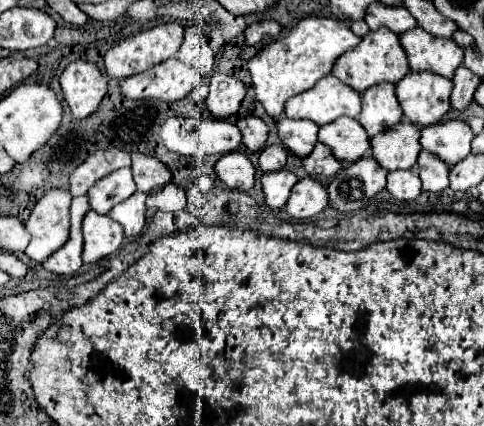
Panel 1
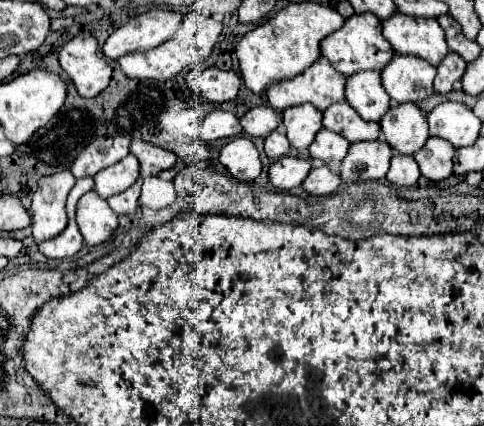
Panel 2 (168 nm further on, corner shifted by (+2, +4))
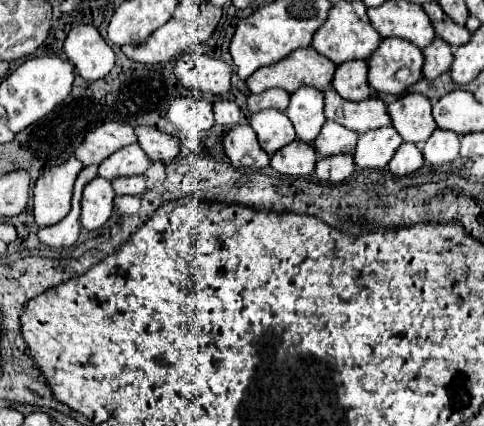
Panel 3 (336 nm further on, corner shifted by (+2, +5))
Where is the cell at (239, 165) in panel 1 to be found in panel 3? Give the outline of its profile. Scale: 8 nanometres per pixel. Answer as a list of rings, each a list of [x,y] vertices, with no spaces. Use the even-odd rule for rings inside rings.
[[[236,125],[228,131],[228,135],[222,141],[226,157],[232,161],[234,167],[252,167],[252,169],[264,169],[270,165],[268,153],[262,151],[256,133],[250,125]]]

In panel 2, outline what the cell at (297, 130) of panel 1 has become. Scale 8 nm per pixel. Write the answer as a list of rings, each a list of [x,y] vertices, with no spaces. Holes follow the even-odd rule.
[[[312,104],[292,106],[284,110],[284,130],[290,144],[298,150],[304,150],[314,140],[314,134],[322,128],[322,112]]]

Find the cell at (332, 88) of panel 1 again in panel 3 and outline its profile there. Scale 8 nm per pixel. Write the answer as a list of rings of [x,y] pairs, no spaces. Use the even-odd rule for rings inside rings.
[[[296,49],[288,61],[280,65],[268,65],[268,69],[258,69],[246,83],[248,89],[256,95],[280,87],[288,93],[294,93],[302,85],[326,91],[332,85],[336,65],[320,55],[316,49]]]

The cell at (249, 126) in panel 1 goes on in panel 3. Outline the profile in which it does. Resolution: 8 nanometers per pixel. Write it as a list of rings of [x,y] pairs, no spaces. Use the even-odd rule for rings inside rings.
[[[270,89],[268,93],[260,93],[260,97],[250,95],[248,97],[248,111],[250,115],[266,111],[266,109],[276,109],[276,111],[286,111],[288,107],[288,93],[284,89]]]

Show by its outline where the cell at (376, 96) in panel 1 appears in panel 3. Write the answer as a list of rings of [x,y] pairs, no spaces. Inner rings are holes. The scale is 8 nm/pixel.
[[[362,59],[338,65],[332,87],[348,101],[366,101],[372,97],[368,85],[368,63]]]

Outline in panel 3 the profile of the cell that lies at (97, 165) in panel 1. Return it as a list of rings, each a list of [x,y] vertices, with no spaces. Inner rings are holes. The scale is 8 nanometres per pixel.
[[[104,123],[100,129],[94,129],[88,133],[88,137],[82,141],[82,145],[76,149],[76,159],[88,165],[100,165],[104,159],[108,159],[118,149],[136,143],[134,129],[124,123]]]

